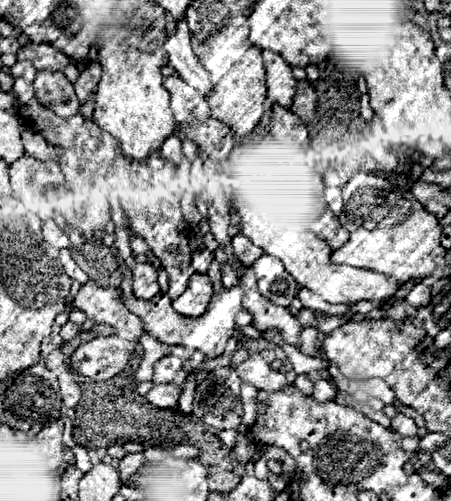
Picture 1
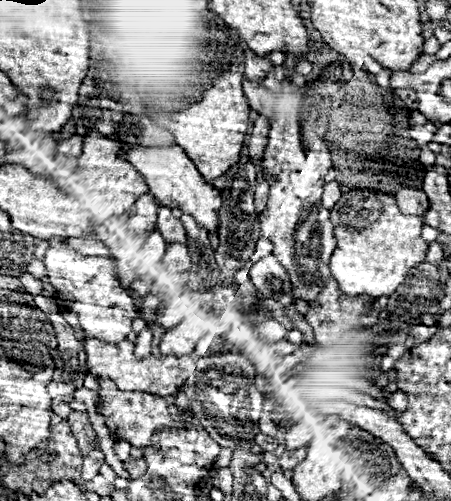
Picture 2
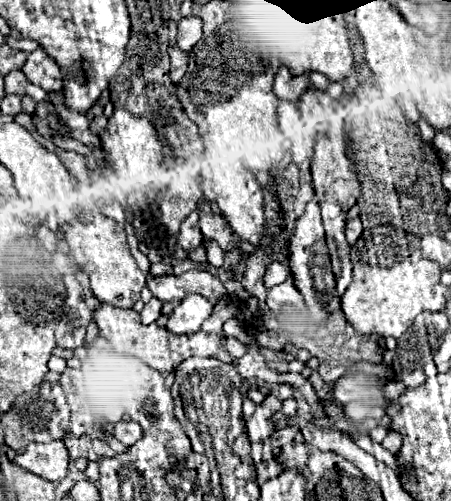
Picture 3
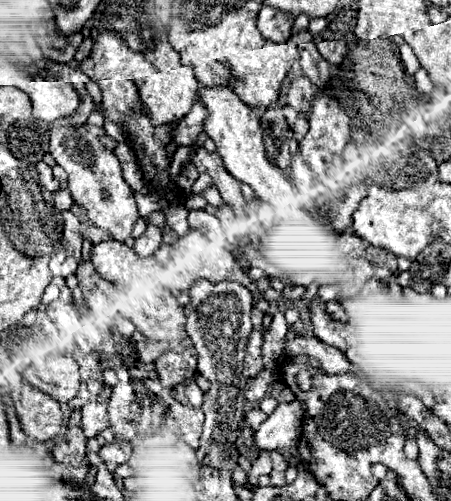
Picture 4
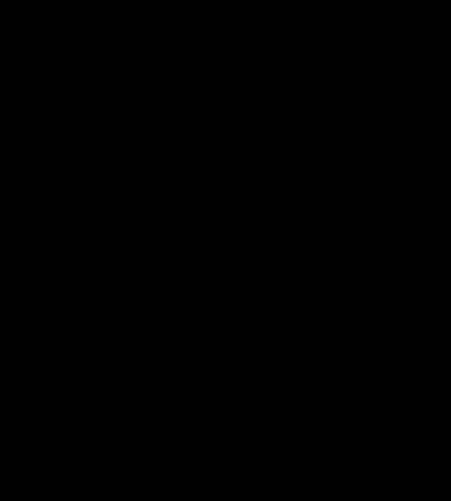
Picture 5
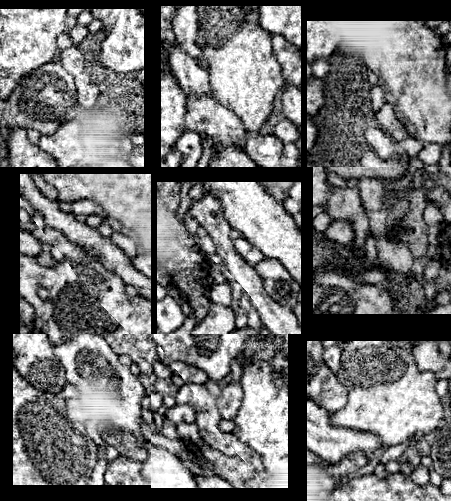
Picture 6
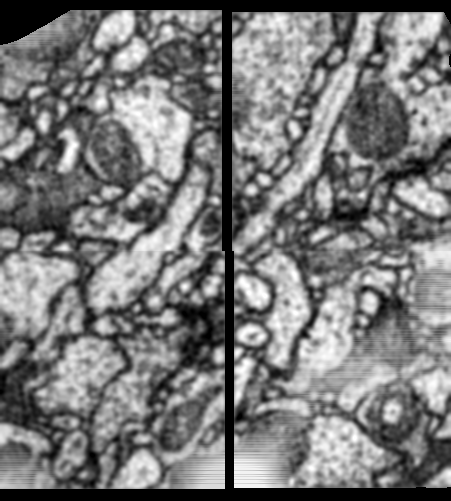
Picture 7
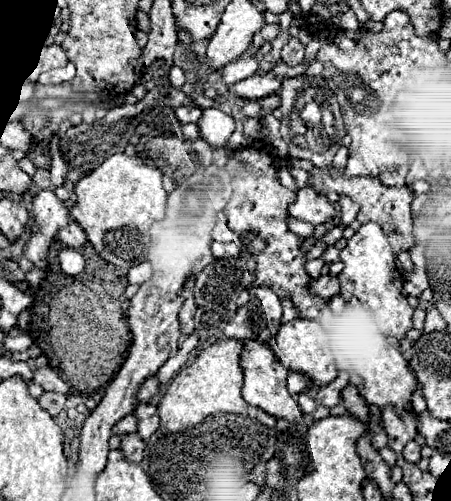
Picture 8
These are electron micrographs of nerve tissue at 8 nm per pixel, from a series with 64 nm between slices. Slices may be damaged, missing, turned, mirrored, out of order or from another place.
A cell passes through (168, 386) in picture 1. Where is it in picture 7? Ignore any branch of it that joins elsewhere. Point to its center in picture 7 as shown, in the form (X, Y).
(371, 302)

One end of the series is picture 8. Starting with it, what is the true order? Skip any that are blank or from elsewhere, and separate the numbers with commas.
8, 2, 3, 4, 7, 6, 1

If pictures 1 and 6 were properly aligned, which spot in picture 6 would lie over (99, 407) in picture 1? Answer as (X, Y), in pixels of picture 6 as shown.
(113, 104)

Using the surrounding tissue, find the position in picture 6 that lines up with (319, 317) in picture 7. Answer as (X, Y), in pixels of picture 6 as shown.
(329, 183)

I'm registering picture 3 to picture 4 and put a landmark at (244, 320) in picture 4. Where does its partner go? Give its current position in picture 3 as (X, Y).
(231, 399)

